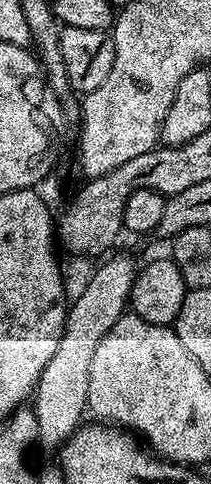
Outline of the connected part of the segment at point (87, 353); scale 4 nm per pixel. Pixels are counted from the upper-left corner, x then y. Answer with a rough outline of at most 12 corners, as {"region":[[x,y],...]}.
{"region":[[110,255],[69,305],[31,407],[56,453],[89,406],[91,361],[139,271]]}

